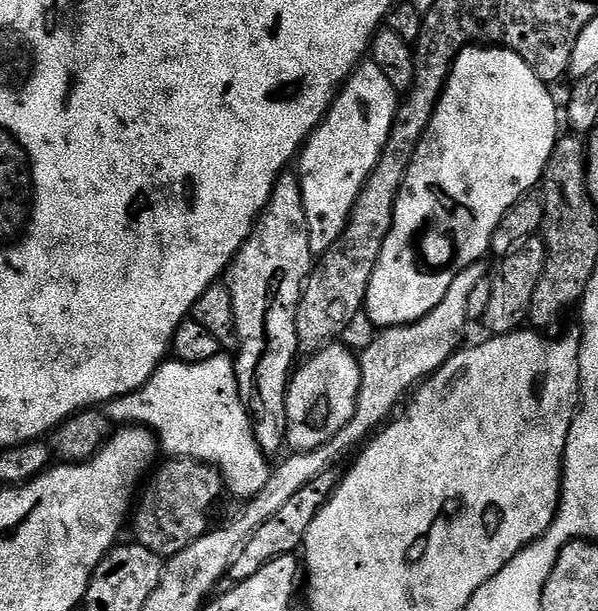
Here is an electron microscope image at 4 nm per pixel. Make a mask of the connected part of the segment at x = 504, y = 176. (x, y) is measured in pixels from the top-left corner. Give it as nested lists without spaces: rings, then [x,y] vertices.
[[[475,43],[468,49],[464,49],[460,56],[454,60],[454,66],[450,69],[450,77],[446,80],[446,85],[442,88],[442,97],[434,108],[432,119],[424,131],[421,141],[418,142],[414,158],[410,160],[408,175],[400,187],[400,195],[396,199],[396,211],[394,212],[394,222],[392,231],[388,239],[384,239],[384,247],[380,251],[380,259],[376,263],[376,271],[372,271],[372,283],[368,283],[368,295],[364,306],[365,316],[370,316],[370,321],[377,327],[389,327],[391,325],[411,325],[413,321],[419,321],[424,315],[428,315],[448,295],[448,287],[470,265],[477,265],[483,260],[482,256],[490,253],[490,240],[504,215],[513,205],[517,205],[523,200],[524,194],[539,184],[542,180],[542,173],[546,170],[548,159],[556,147],[560,136],[558,121],[560,125],[560,105],[554,102],[554,97],[549,93],[547,82],[541,81],[510,49],[501,47],[487,47],[482,43]]]

